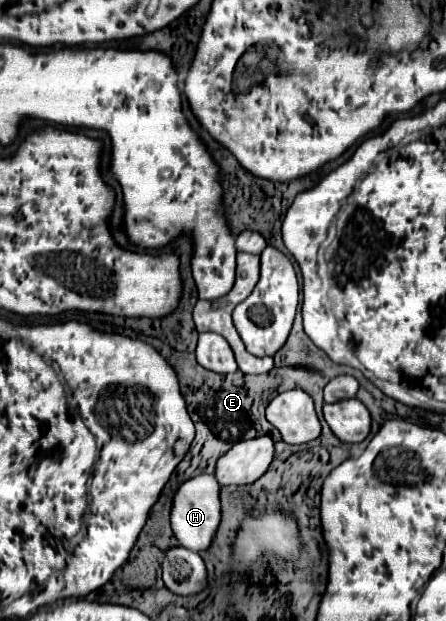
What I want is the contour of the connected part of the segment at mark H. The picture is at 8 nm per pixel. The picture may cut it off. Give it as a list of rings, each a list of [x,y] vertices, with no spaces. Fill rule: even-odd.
[[[197,475],[193,479],[187,479],[183,485],[179,485],[179,489],[173,495],[173,503],[171,503],[171,529],[175,539],[191,551],[205,551],[211,541],[213,535],[219,527],[219,519],[221,519],[221,503],[219,503],[219,483],[215,481],[213,475]]]

